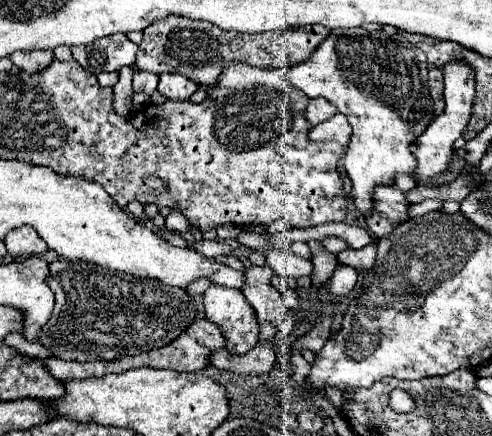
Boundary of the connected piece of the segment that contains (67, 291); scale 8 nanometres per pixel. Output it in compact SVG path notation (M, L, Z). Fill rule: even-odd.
M54 260L48 264L48 270L50 270L48 286L56 296L56 304L48 324L38 334L38 342L44 348L48 348L54 358L60 360L112 362L168 346L194 322L198 312L192 296L184 288L174 288L154 278L136 278L128 274L118 274L102 266L92 266L88 262L74 262L74 260Z

